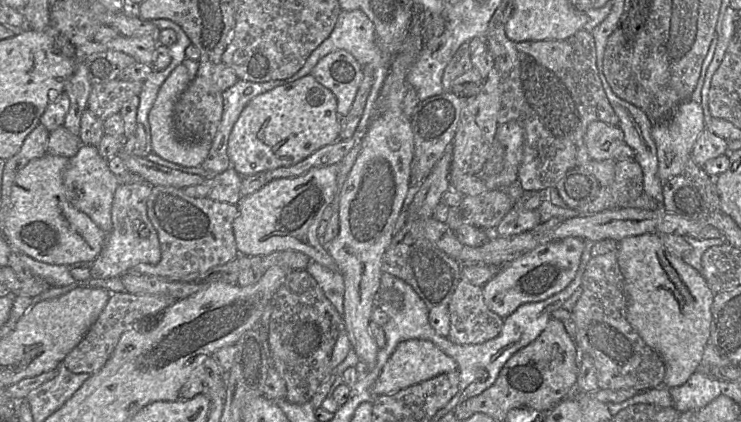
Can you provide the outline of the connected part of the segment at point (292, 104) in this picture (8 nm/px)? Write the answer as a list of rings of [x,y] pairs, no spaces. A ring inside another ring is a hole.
[[[310,74],[259,94],[247,103],[231,130],[227,146],[231,167],[243,177],[292,166],[337,141],[340,118],[334,94]]]

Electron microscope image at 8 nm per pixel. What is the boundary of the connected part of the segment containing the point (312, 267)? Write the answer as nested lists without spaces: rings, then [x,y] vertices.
[[[310,261],[305,270],[317,281],[337,312],[343,315],[345,286],[341,273],[332,271],[315,261]]]

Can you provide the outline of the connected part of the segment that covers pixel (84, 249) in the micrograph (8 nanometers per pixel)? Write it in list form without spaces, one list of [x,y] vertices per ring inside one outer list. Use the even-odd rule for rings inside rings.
[[[46,153],[31,160],[16,175],[11,190],[11,207],[5,222],[3,237],[12,248],[40,262],[71,266],[92,263],[102,251],[107,235],[85,213],[74,208],[67,200],[62,180],[68,158]]]

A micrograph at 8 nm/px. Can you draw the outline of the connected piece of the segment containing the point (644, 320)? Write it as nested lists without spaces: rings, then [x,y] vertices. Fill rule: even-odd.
[[[656,233],[629,236],[622,239],[617,250],[617,260],[624,277],[627,320],[645,343],[663,360],[666,369],[664,386],[671,389],[684,385],[698,370],[705,347],[709,343],[712,321],[711,306],[715,294],[697,270],[683,259],[668,252],[660,235]]]

